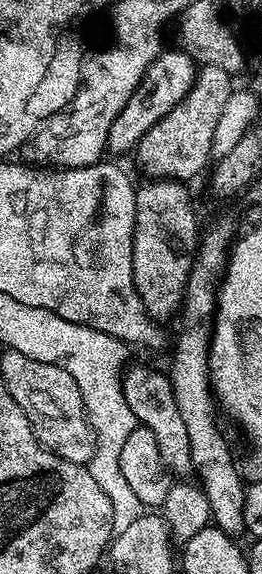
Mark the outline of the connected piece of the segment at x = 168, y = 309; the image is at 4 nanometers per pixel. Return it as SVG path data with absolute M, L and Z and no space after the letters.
M148 179L135 188L132 273L136 291L151 319L166 321L184 301L187 277L200 237L189 187L181 180Z

